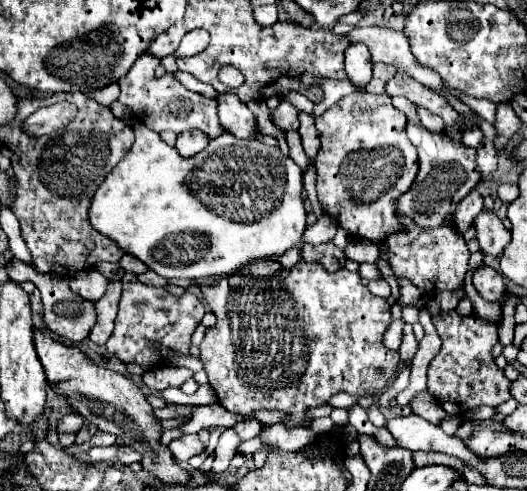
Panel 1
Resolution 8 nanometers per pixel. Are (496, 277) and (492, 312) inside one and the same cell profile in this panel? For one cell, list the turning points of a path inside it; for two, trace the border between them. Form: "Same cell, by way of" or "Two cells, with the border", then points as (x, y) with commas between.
Two cells, with the border (486, 266), (482, 266), (482, 268), (478, 268), (474, 272), (472, 284), (474, 284), (477, 293), (484, 300), (499, 303)

